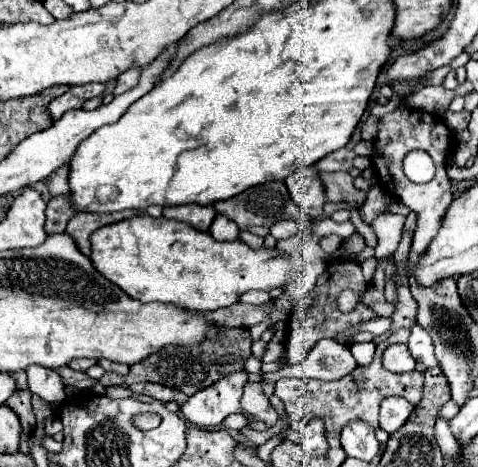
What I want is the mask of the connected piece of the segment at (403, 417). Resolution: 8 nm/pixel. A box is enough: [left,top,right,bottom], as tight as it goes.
[379,397,413,433]

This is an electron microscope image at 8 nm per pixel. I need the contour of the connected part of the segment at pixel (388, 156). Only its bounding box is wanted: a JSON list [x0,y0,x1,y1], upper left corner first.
[373,109,453,263]

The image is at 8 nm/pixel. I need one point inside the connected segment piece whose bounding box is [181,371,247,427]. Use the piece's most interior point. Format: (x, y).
(208, 407)

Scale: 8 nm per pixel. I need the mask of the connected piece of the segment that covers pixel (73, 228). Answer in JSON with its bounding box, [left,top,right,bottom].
[67,211,139,255]

